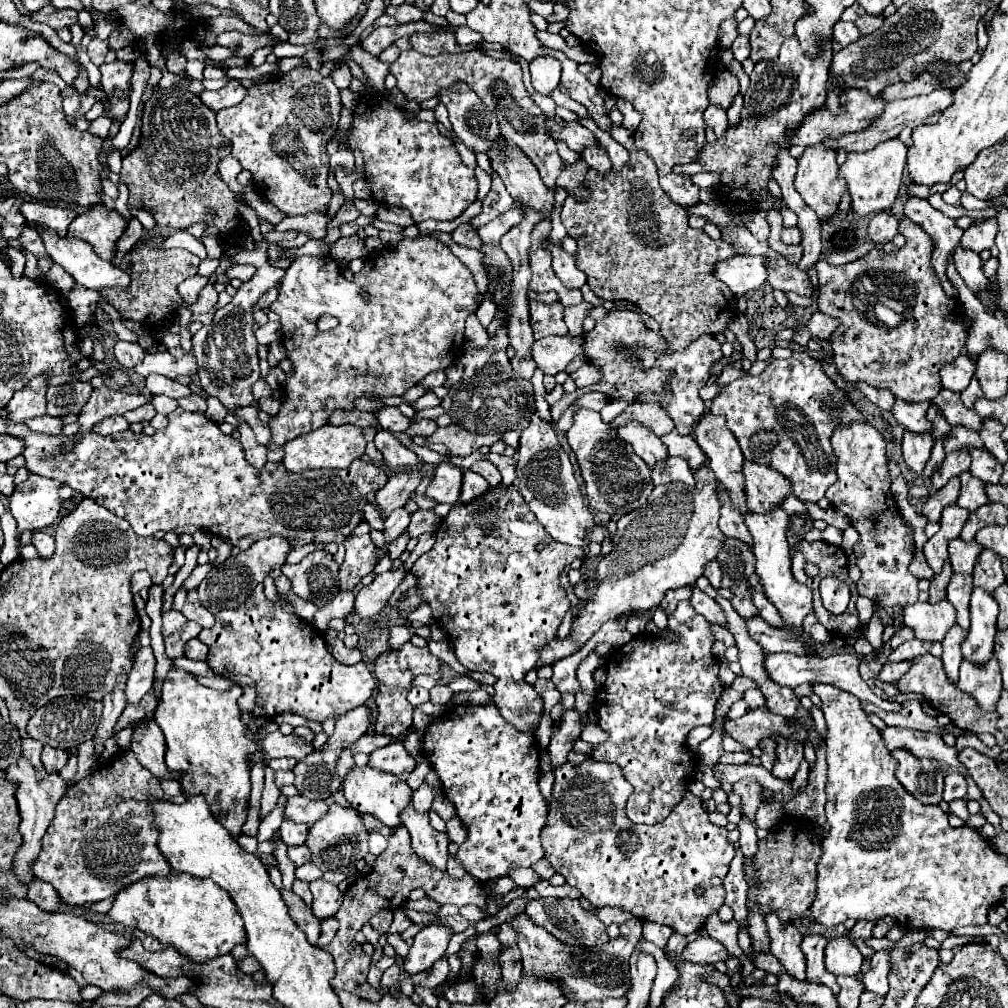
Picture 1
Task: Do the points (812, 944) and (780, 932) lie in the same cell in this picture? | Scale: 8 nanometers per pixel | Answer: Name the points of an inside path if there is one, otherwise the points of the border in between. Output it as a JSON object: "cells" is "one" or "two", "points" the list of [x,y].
{"cells":"two","points":[[802,934],[800,948],[803,952],[803,955],[805,956],[806,961],[806,980]]}

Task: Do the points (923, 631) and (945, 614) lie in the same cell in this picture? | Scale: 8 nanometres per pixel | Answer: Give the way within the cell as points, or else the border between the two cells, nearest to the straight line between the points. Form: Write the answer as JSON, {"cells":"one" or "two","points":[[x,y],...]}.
{"cells":"one","points":[[937,623]]}

